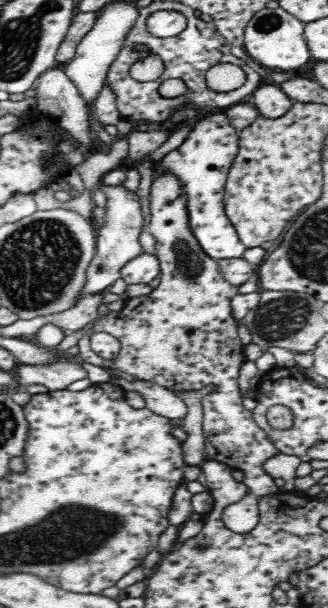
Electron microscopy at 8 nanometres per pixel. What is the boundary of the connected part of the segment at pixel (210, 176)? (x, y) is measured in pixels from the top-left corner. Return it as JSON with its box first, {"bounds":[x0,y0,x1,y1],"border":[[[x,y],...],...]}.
{"bounds":[148,110,246,261],"border":[[[222,110],[219,113],[205,113],[195,119],[191,132],[176,150],[165,155],[158,163],[148,165],[152,181],[162,174],[176,177],[178,185],[181,185],[181,194],[185,196],[189,229],[201,249],[210,259],[217,261],[242,258],[242,253],[246,250],[235,226],[227,217],[224,205],[229,171],[238,152],[238,130],[232,125],[231,118],[225,114],[225,110]]]}

